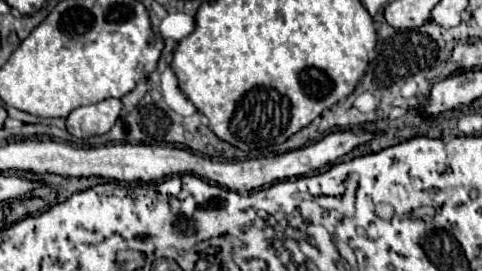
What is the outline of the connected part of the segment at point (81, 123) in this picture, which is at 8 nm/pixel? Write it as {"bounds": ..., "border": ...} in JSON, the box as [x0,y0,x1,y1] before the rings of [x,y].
{"bounds":[67,99,121,139],"border":[[[105,99],[87,107],[77,107],[67,117],[67,131],[77,139],[89,139],[107,133],[121,115],[119,99]]]}

